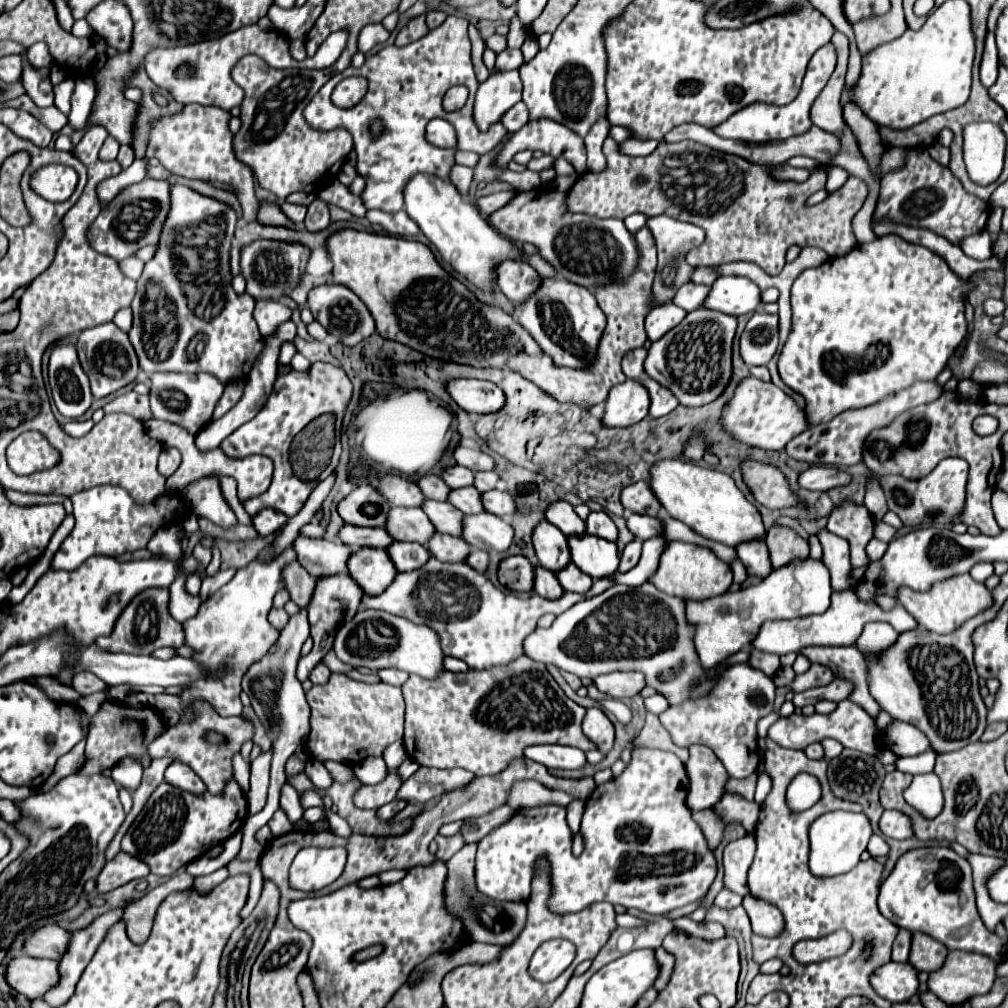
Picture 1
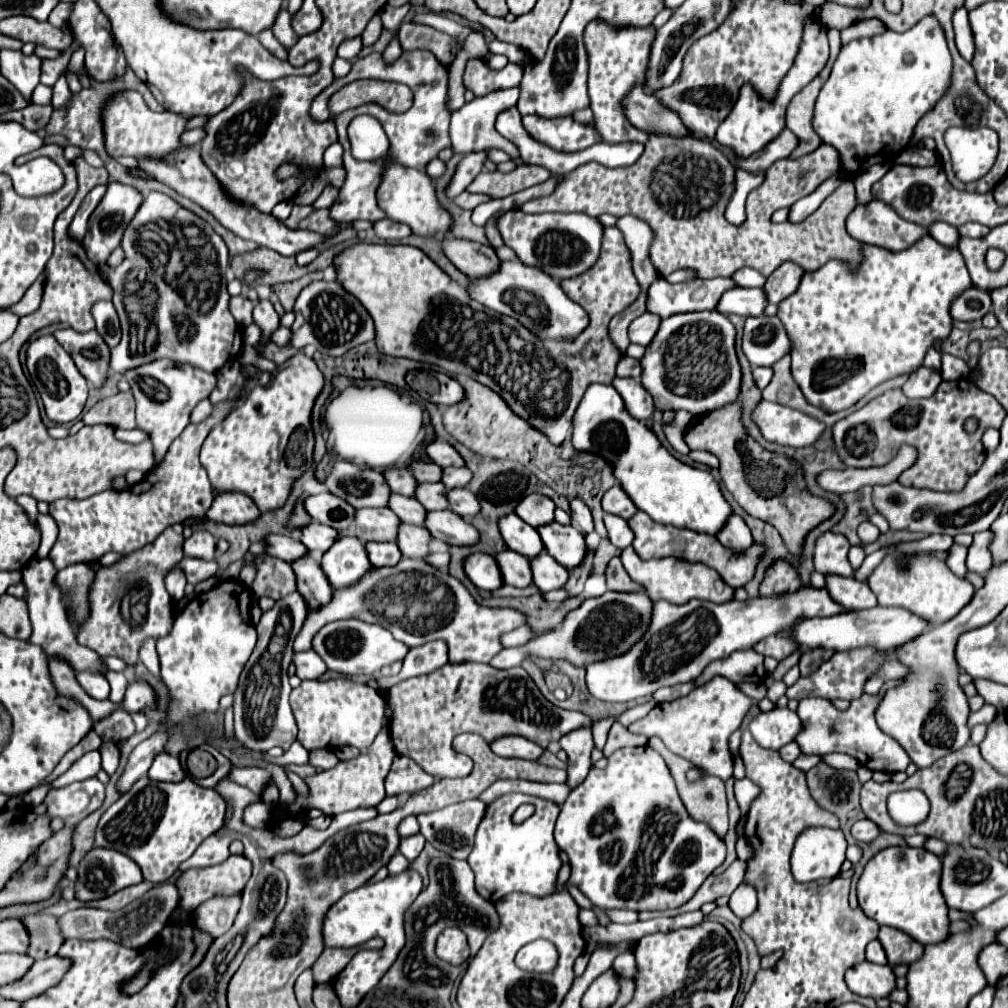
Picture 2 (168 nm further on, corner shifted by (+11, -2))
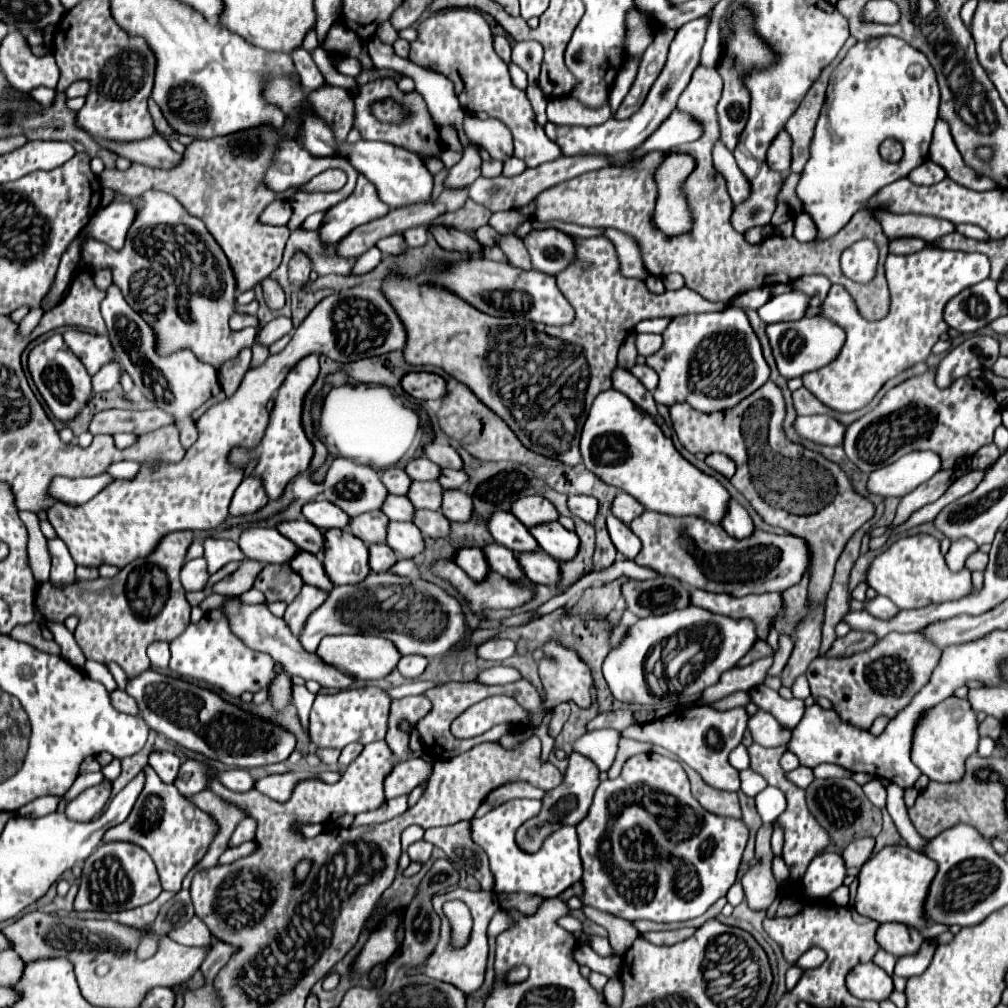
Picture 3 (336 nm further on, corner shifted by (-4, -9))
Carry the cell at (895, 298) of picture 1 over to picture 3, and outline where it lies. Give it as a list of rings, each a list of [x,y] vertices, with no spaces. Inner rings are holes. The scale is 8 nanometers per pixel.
[[[927,244],[921,252],[909,256],[889,254],[885,260],[885,276],[891,292],[891,308],[881,320],[865,320],[859,316],[857,304],[843,286],[833,286],[821,304],[819,316],[839,324],[847,334],[847,342],[831,364],[807,372],[801,378],[803,386],[835,412],[865,408],[887,380],[917,362],[925,362],[933,344],[949,330],[943,320],[945,304],[961,290],[989,278],[989,260],[983,254],[943,250]]]

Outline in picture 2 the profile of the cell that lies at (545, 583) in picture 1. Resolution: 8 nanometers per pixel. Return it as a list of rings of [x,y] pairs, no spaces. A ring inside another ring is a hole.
[[[504,551],[504,553],[498,553],[494,559],[500,565],[500,575],[504,577],[504,583],[512,587],[520,587],[520,589],[532,583],[530,561],[524,559],[520,553]]]

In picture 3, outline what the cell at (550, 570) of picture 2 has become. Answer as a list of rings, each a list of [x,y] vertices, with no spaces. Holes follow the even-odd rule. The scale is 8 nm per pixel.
[[[543,550],[539,552],[527,552],[527,554],[517,554],[517,560],[523,564],[523,570],[527,572],[527,578],[555,588],[561,582],[561,566],[555,558],[547,556]]]

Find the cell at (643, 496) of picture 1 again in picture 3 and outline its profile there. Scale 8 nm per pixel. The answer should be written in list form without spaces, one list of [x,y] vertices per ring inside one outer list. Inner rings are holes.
[[[619,492],[615,502],[613,502],[613,516],[617,516],[621,522],[631,524],[637,516],[641,516],[645,512],[645,508],[627,492]]]

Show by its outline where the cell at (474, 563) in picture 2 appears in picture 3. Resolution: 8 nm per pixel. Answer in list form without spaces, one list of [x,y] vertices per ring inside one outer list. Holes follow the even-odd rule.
[[[463,548],[463,552],[459,552],[459,556],[455,556],[455,562],[475,582],[485,582],[491,572],[491,566],[481,548]]]

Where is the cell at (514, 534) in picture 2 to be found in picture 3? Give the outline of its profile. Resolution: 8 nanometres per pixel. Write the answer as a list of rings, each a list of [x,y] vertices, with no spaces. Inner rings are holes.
[[[495,512],[495,516],[491,516],[489,528],[491,528],[491,536],[495,536],[499,544],[513,550],[515,554],[539,550],[539,544],[533,538],[533,534],[525,528],[521,520],[511,516],[511,512]]]

